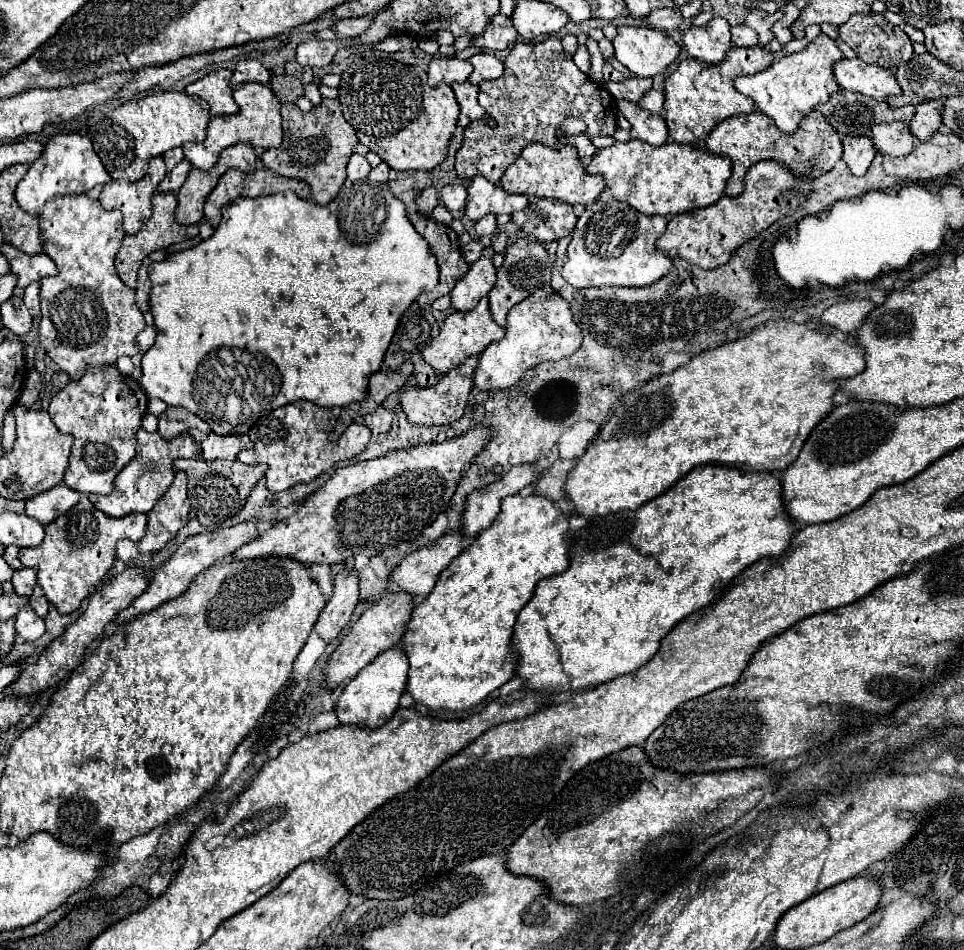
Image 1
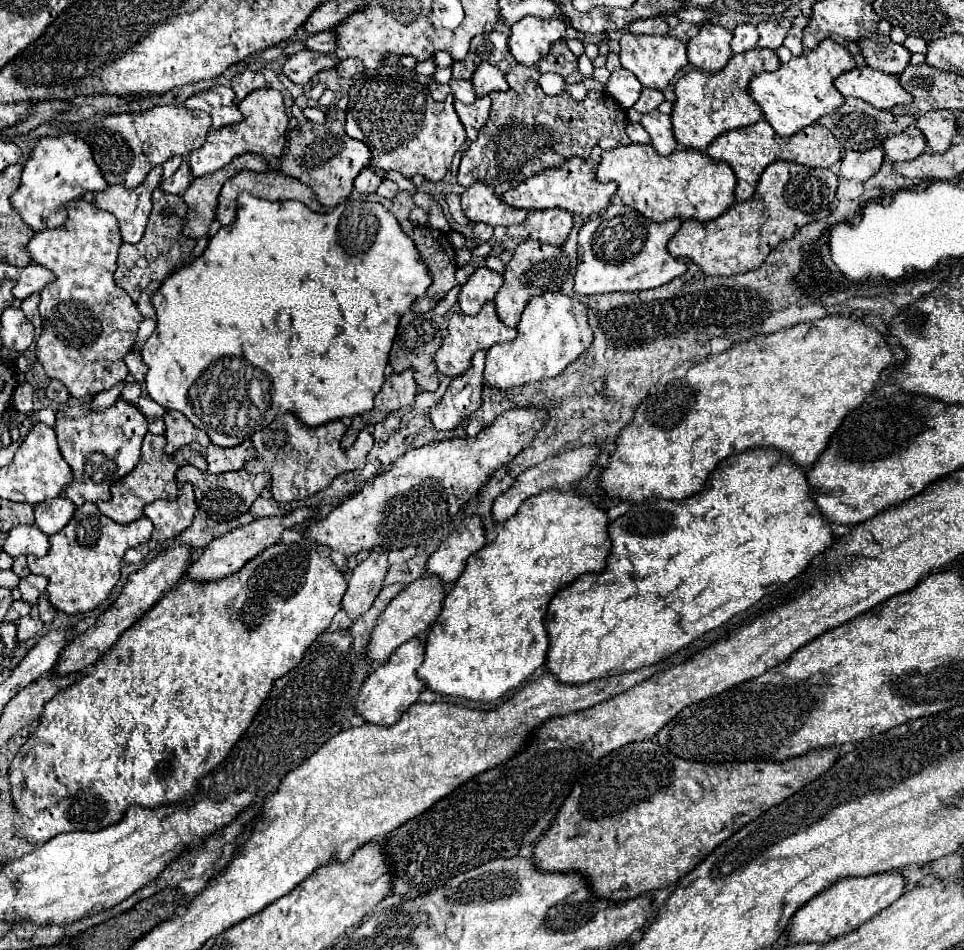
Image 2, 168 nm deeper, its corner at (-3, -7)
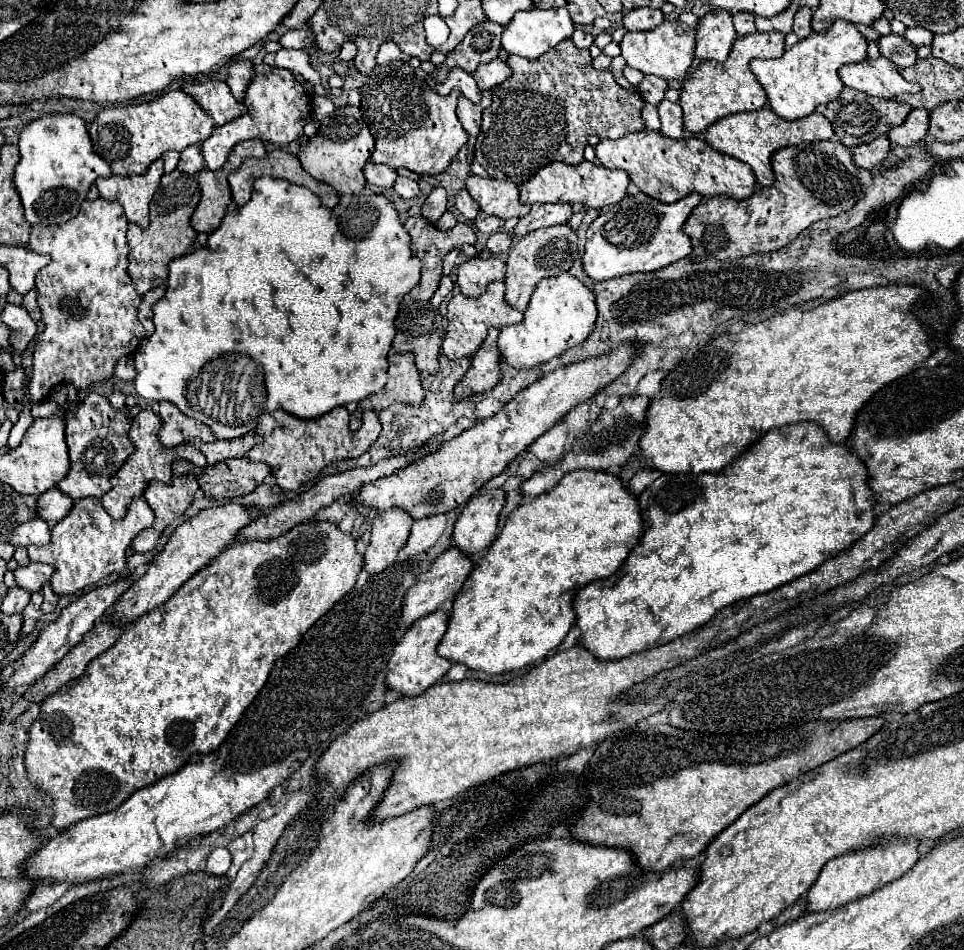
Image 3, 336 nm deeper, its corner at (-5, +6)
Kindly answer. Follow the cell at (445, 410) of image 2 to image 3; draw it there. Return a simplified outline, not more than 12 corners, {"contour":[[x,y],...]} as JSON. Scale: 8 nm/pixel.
{"contour":[[498,329],[470,361],[456,383],[454,397],[464,401],[492,389],[500,379]]}

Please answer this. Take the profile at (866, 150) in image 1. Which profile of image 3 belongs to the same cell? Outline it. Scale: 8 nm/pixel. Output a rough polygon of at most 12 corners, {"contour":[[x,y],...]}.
{"contour":[[876,137],[852,149],[856,167],[872,169],[886,159],[890,141]]}

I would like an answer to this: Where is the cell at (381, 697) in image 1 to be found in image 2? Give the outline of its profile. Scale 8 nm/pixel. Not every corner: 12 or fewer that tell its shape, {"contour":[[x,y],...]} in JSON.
{"contour":[[420,638],[404,642],[360,690],[356,712],[392,726],[426,688]]}

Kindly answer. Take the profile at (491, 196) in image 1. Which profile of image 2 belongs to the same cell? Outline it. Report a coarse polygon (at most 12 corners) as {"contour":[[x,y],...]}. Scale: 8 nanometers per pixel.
{"contour":[[482,182],[462,194],[470,222],[512,226],[526,210],[508,206]]}

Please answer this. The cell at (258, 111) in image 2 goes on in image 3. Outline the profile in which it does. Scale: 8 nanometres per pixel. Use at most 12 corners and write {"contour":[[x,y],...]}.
{"contour":[[284,69],[256,73],[242,117],[200,149],[220,169],[248,139],[298,141],[310,95]]}

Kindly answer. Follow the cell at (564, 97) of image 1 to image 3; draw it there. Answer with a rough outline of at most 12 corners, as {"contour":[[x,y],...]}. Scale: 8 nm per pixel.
{"contour":[[570,39],[510,55],[470,171],[516,185],[644,129]]}

